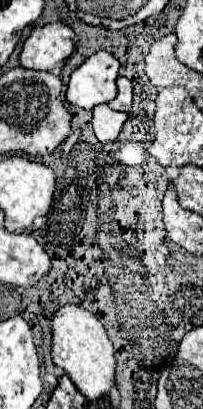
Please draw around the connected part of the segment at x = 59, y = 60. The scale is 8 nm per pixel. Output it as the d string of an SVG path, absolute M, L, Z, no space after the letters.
M65 22L33 28L21 50L21 66L57 72L75 50L75 32Z

